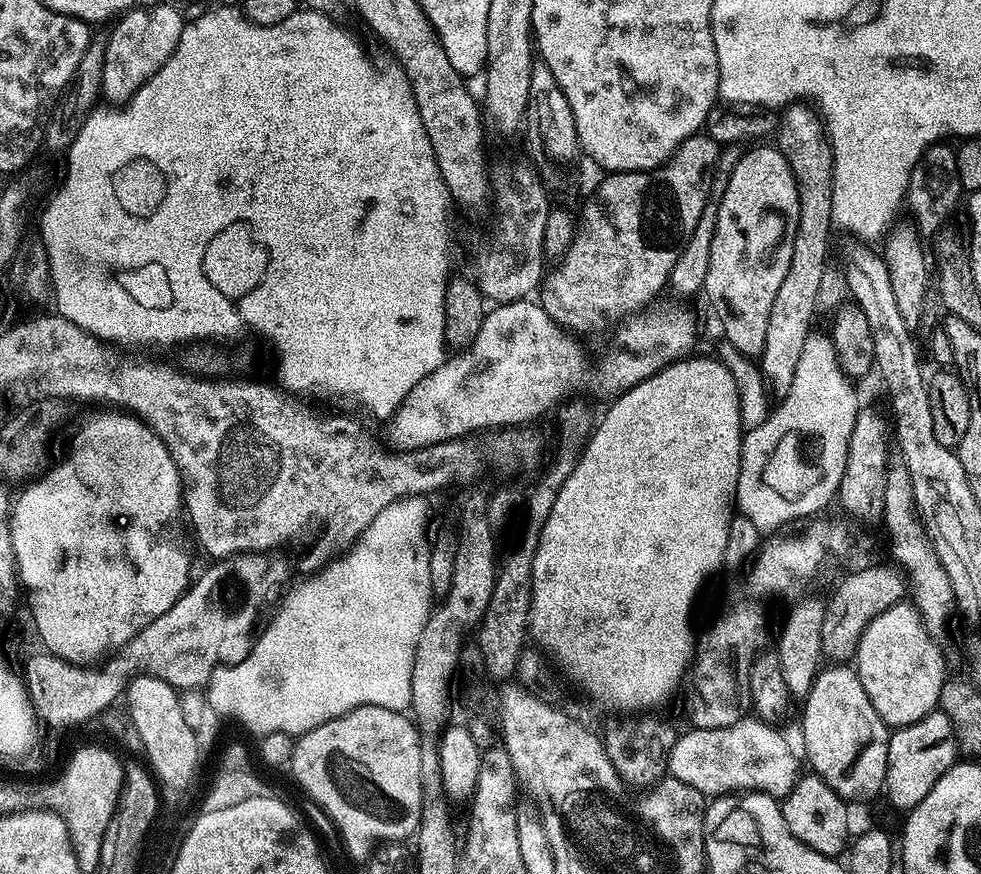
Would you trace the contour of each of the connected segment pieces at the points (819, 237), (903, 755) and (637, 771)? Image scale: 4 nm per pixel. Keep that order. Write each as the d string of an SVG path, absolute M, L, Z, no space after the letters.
M792 102L779 113L778 123L774 133L775 147L780 149L780 153L786 158L790 170L794 174L794 182L798 186L798 202L800 203L800 213L798 214L798 230L794 234L794 254L790 254L790 270L786 270L786 278L782 278L782 286L778 289L778 294L774 298L774 303L770 306L770 318L766 321L766 342L762 346L762 354L758 357L758 365L769 397L782 398L790 394L790 386L794 382L794 370L798 370L798 358L802 358L802 346L806 346L806 338L813 331L812 319L816 316L816 299L820 296L820 287L824 284L824 263L828 260L828 231L834 228L832 218L832 143L828 140L828 133L824 127L824 121L817 109L808 102Z
M942 711L926 714L918 722L897 728L888 738L888 761L883 795L896 808L910 810L934 790L934 782L942 778L957 763L956 739L950 718Z
M644 714L639 718L624 718L621 724L612 724L602 732L604 749L620 776L629 789L650 790L657 782L663 780L668 772L668 759L670 750L674 746L678 735L670 725L662 720L655 720L655 715Z

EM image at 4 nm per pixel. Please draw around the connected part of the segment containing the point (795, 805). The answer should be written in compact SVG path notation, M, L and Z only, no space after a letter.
M815 774L801 775L780 805L782 818L786 818L790 834L794 834L798 842L810 846L810 850L818 850L818 854L833 858L843 857L850 843L848 808L846 801L837 792L830 790L830 786L826 786L821 776Z

